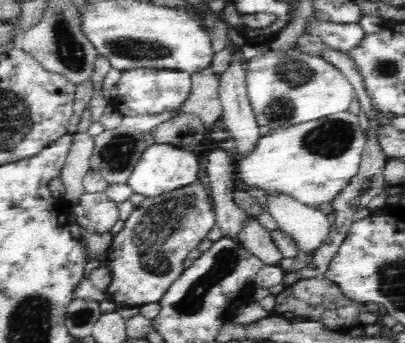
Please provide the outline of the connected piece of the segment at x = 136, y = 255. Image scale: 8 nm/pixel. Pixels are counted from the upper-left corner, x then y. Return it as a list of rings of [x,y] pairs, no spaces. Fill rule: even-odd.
[[[200,180],[145,198],[107,250],[112,283],[105,291],[105,299],[119,307],[159,302],[184,273],[184,261],[188,255],[198,249],[217,226],[216,220],[212,189],[210,184]]]

